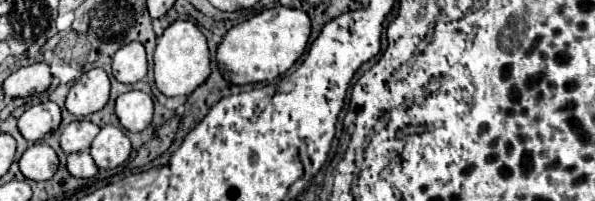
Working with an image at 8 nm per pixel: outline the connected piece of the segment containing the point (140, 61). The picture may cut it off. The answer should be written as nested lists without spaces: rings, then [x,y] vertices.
[[[139,42],[125,44],[113,54],[113,76],[123,84],[135,84],[147,74],[145,48]]]

